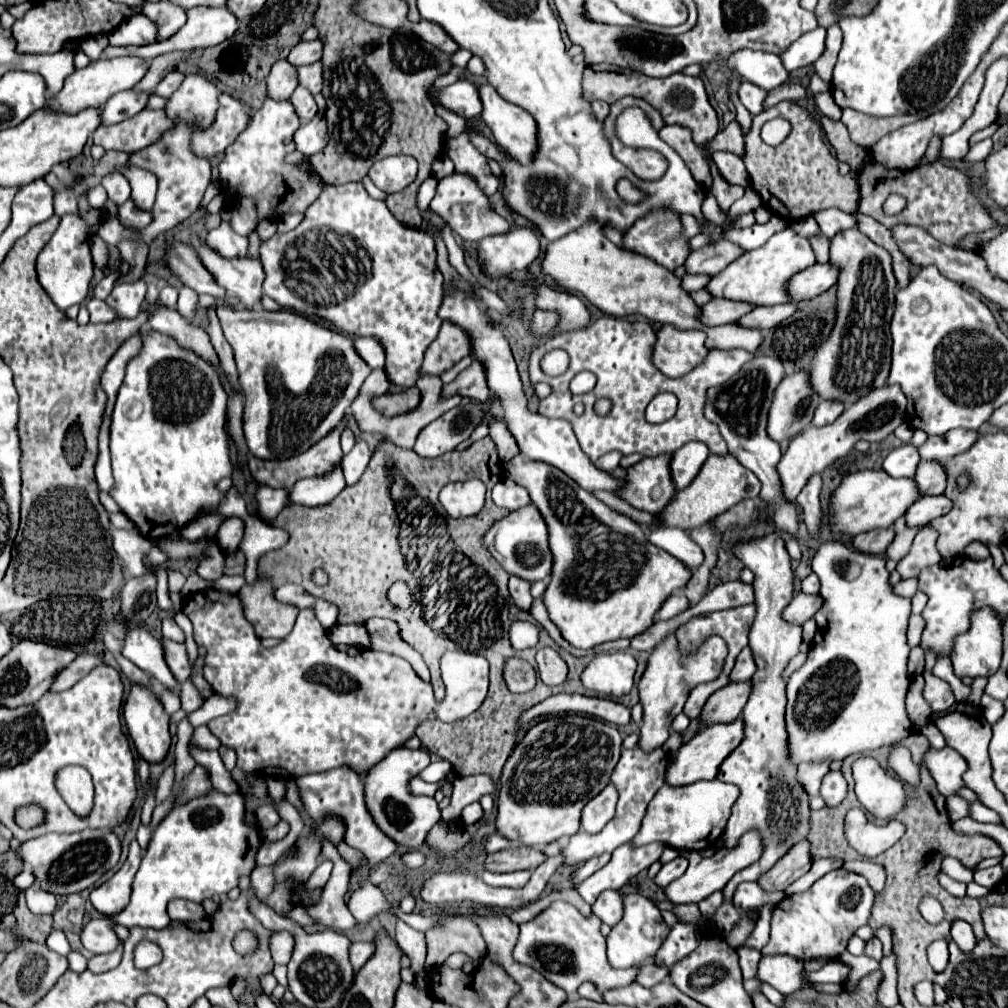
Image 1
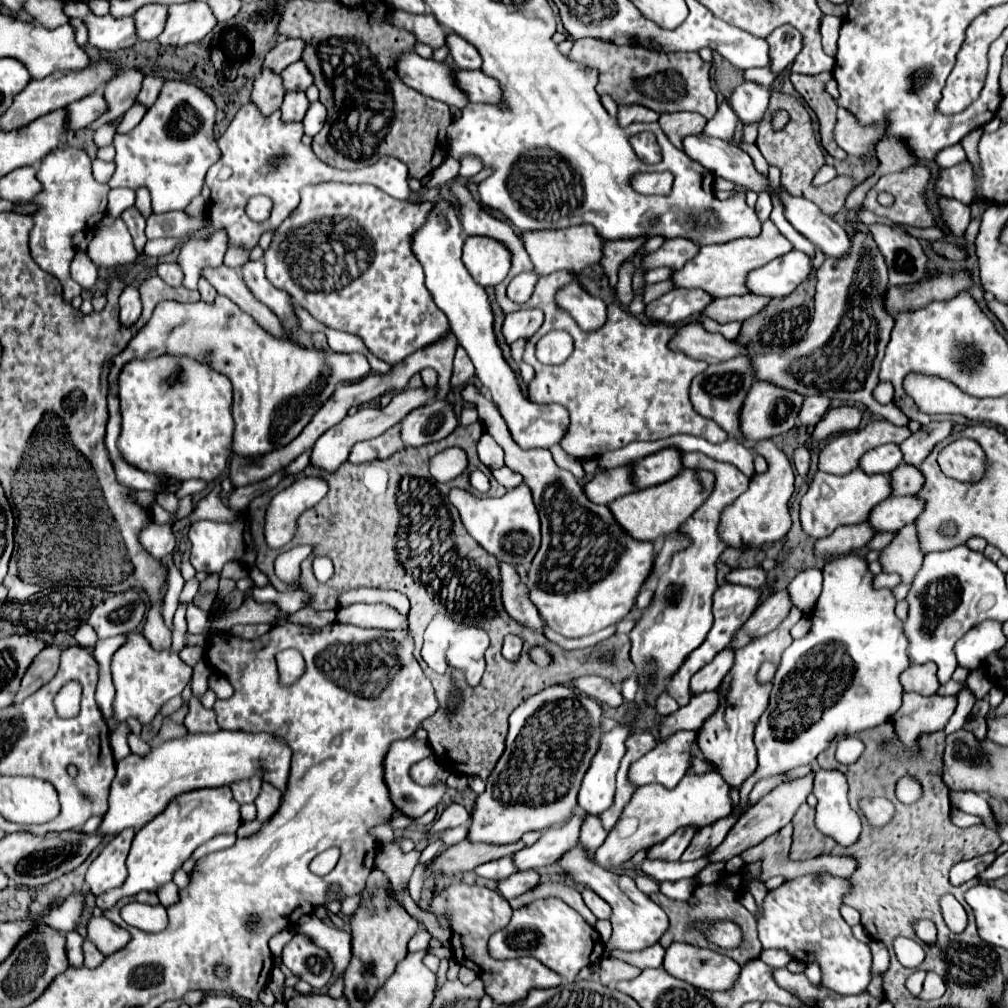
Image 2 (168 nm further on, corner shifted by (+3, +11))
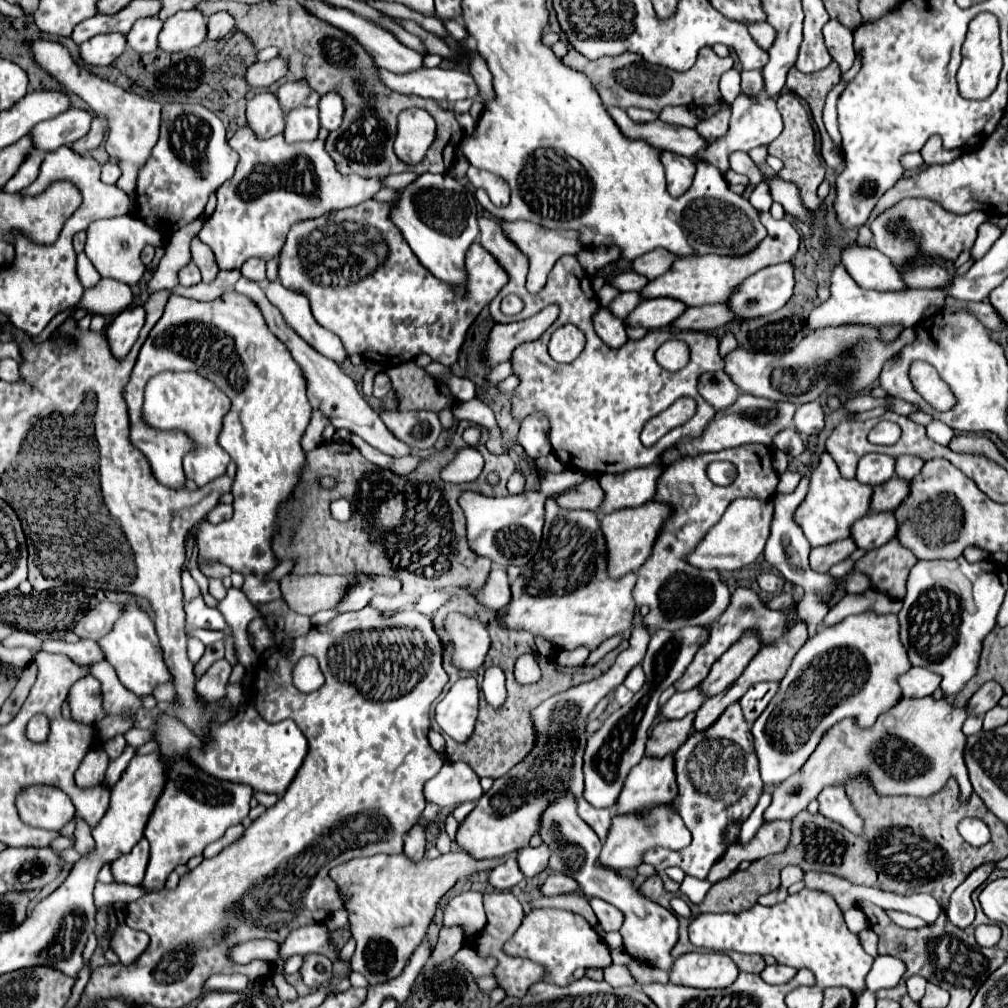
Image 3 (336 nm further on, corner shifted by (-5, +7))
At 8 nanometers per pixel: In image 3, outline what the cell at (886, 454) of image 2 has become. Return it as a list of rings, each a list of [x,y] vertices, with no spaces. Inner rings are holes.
[[[867,453],[857,465],[857,477],[863,485],[881,485],[895,473],[895,459],[879,453]]]

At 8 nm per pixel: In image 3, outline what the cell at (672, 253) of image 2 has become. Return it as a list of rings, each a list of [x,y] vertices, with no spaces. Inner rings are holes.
[[[653,249],[651,253],[645,253],[643,257],[631,261],[631,269],[647,279],[655,279],[671,267],[673,259],[675,255],[671,257],[671,253],[667,253],[665,249]]]

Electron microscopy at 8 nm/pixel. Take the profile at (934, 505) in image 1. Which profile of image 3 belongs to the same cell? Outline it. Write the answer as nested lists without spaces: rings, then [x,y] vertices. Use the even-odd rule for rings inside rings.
[[[867,513],[859,521],[855,521],[851,529],[851,539],[857,549],[877,549],[893,539],[897,533],[897,523],[893,513]]]

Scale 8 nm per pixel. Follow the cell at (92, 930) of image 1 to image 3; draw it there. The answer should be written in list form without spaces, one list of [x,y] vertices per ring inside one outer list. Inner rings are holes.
[[[119,925],[111,935],[111,947],[123,965],[133,965],[147,949],[149,935],[143,931],[131,931],[127,925]]]

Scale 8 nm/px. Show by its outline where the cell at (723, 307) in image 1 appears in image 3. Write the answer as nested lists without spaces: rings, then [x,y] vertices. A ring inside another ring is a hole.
[[[643,299],[623,321],[627,327],[661,329],[677,319],[685,311],[685,305],[675,299]]]

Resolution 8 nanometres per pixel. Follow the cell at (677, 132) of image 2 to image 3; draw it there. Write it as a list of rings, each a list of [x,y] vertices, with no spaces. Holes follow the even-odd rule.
[[[667,107],[659,113],[659,119],[665,123],[673,123],[673,125],[683,125],[683,127],[695,127],[699,123],[699,119],[695,117],[695,111],[689,107]]]

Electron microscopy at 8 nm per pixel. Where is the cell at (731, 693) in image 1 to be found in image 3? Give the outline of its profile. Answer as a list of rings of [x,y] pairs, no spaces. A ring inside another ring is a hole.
[[[695,713],[683,719],[673,719],[673,721],[665,719],[659,725],[655,725],[651,731],[651,737],[647,739],[645,755],[665,757],[669,753],[675,753],[675,749],[679,749],[679,745],[683,745],[683,741],[689,737],[693,729],[693,719],[695,719]]]

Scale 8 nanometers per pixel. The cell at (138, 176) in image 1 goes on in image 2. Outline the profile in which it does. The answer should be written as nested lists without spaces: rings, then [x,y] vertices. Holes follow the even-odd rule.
[[[139,187],[135,193],[137,193],[137,201],[135,201],[134,206],[143,213],[143,217],[149,217],[151,215],[151,197],[149,197],[149,193],[143,187]]]

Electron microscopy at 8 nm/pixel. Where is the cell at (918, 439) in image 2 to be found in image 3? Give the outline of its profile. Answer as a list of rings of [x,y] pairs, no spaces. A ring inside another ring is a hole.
[[[903,455],[903,457],[897,457],[897,463],[895,463],[895,475],[897,477],[903,477],[905,481],[911,481],[923,467],[923,461],[919,457],[911,457],[911,455]]]

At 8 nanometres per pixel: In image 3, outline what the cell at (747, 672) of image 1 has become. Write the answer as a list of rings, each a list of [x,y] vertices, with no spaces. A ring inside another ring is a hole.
[[[695,687],[691,691],[685,693],[675,693],[663,707],[661,707],[661,715],[665,719],[681,719],[687,713],[695,713],[701,705],[703,705],[705,697],[701,695],[701,691]]]

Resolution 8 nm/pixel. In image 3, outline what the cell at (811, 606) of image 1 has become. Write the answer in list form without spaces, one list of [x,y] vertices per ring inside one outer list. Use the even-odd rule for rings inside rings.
[[[749,631],[743,635],[735,645],[731,645],[711,667],[707,679],[699,685],[703,697],[715,697],[723,693],[745,669],[745,665],[751,661],[751,657],[761,649],[759,637]]]

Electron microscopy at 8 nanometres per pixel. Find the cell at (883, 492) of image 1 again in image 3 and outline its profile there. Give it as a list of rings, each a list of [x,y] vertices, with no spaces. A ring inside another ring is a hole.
[[[825,451],[811,473],[809,491],[795,513],[795,523],[801,525],[811,547],[821,547],[847,539],[851,525],[869,511],[867,507],[871,501],[871,491],[873,489],[869,485],[863,485],[857,479],[843,479],[837,471],[835,461],[829,459],[829,453]]]

